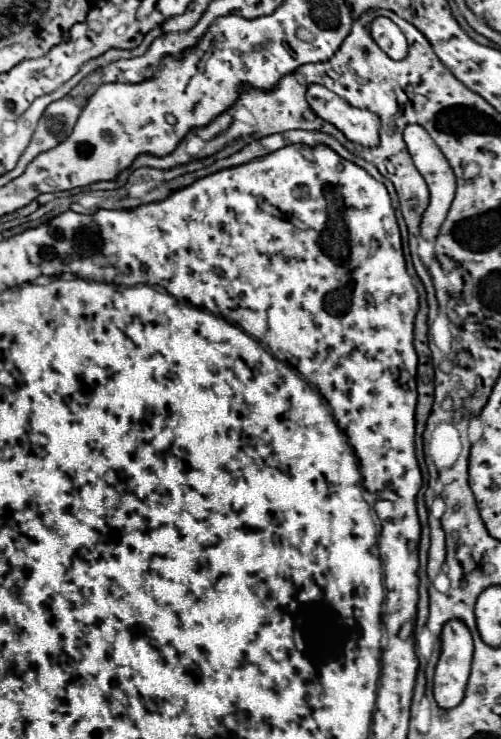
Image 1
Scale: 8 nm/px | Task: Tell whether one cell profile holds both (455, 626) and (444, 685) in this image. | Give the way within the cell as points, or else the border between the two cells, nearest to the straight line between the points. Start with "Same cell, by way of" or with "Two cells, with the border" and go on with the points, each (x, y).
Same cell, by way of (463, 639), (460, 685)

